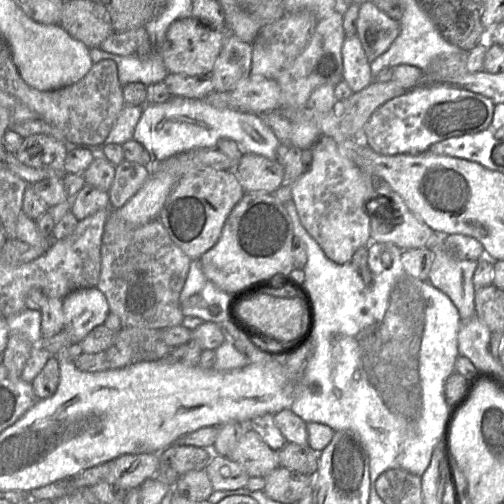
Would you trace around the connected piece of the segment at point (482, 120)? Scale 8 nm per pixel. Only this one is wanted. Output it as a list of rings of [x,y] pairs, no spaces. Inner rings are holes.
[[[447,85],[418,86],[379,106],[365,124],[360,139],[383,155],[420,153],[447,138],[489,128],[494,106],[491,99],[466,89]]]

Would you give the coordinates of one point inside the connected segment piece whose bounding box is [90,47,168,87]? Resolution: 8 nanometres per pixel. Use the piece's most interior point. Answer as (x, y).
(149, 70)

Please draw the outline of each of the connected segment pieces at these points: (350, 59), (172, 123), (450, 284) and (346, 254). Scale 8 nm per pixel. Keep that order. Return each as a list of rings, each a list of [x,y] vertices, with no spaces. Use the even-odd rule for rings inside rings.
[[[357,35],[345,37],[342,46],[342,79],[353,93],[366,88],[373,81],[370,63]]]
[[[171,97],[158,104],[145,104],[135,127],[133,139],[141,143],[154,161],[200,148],[216,148],[221,138],[236,142],[242,155],[258,154],[276,160],[281,142],[261,115],[234,108],[217,108],[204,99]]]
[[[444,243],[433,244],[433,262],[427,278],[435,288],[446,294],[458,310],[461,321],[476,313],[473,273],[479,260],[458,260],[448,255]]]
[[[322,135],[312,147],[312,153],[310,169],[293,183],[284,184],[290,184],[300,221],[325,255],[337,264],[349,263],[359,248],[368,248],[372,241],[365,210],[366,173],[339,152],[338,142],[330,136]]]

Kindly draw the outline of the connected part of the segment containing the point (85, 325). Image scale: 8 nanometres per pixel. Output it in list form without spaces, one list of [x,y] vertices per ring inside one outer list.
[[[97,287],[72,291],[62,300],[64,330],[70,334],[71,344],[80,343],[95,327],[102,325],[109,314],[109,305],[105,295]]]

